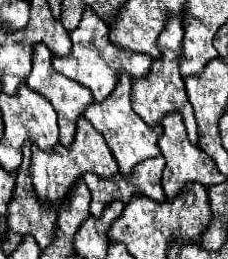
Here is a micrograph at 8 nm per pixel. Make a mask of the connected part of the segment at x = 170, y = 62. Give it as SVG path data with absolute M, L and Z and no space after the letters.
M169 18L169 22L165 24L165 30L161 32L159 40L157 40L163 56L157 58L157 62L153 60L153 66L149 70L149 74L137 82L133 82L133 110L149 124L149 126L157 126L161 124L161 118L165 118L165 114L173 114L179 112L183 116L183 122L187 126L189 132L189 140L193 142L193 146L199 146L199 134L197 134L197 124L195 124L195 116L193 116L193 108L187 100L185 94L185 86L183 86L183 78L179 74L179 58L183 52L183 22L181 18Z

